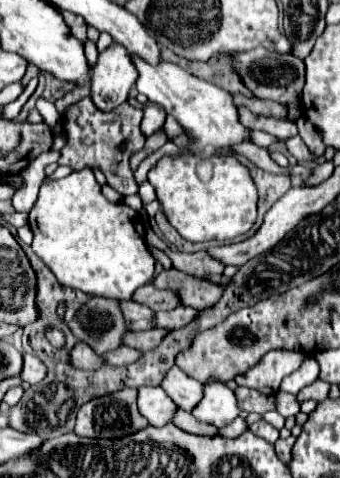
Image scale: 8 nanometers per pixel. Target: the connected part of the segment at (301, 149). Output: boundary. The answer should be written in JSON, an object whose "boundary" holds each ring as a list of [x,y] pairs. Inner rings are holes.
{"boundary":[[[295,135],[295,137],[287,139],[287,141],[285,141],[285,145],[287,145],[287,151],[289,151],[297,161],[305,161],[305,159],[309,159],[309,157],[311,157],[311,155],[309,155],[307,145],[303,143],[303,139],[301,139],[299,135]]]}

